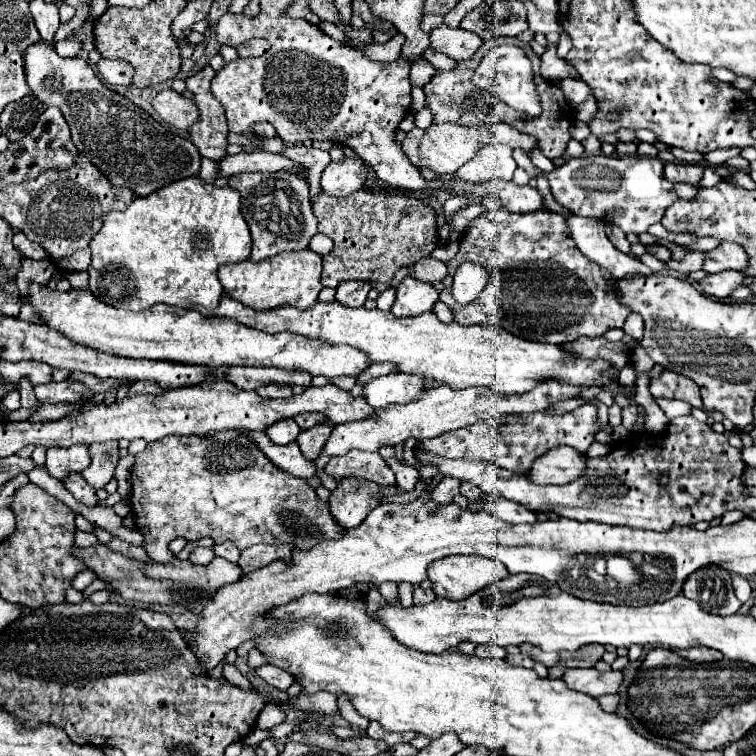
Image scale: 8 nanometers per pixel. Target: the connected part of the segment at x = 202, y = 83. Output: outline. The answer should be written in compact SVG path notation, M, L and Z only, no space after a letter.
M206 65L200 73L186 79L186 89L192 91L194 103L200 111L200 119L190 127L190 139L198 147L202 157L220 161L226 155L226 115L222 103L212 95L210 83L216 71Z

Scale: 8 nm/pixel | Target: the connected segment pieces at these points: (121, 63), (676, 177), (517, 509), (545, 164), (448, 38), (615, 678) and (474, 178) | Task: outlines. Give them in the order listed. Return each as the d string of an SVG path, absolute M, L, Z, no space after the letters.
M100 59L96 63L98 75L108 85L130 85L132 83L132 65L126 59Z
M666 163L664 167L664 177L670 179L672 183L690 183L698 185L702 179L704 167L702 165L688 165L688 163Z
M494 497L494 505L492 499L486 501L486 511L494 511L494 515L498 515L504 521L510 523L534 523L536 521L536 513L528 511L526 507L520 507L518 503L512 503L508 499L502 497Z
M534 147L534 149L530 149L530 159L532 159L532 163L538 167L538 169L542 169L542 171L552 171L554 169L554 165L552 165L552 161L548 159L548 157L544 157L544 153L538 149L538 147Z
M444 23L430 31L430 47L434 47L438 53L446 53L456 61L470 59L481 45L482 39L475 33L448 27Z
M568 669L562 677L566 685L574 691L582 691L592 697L612 695L620 691L622 671L598 671L598 669Z
M488 145L480 147L476 157L460 167L454 177L468 183L484 183L492 179L512 179L514 171L516 161L512 157L512 149L504 145Z

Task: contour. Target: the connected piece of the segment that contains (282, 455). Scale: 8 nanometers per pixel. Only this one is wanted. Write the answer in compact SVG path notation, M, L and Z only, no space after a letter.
M246 431L246 435L256 443L260 445L260 451L264 451L264 455L280 469L296 475L296 477L302 477L302 479L312 479L316 477L318 473L318 467L316 467L316 461L310 461L310 459L304 459L300 447L296 443L290 443L290 445L274 445L268 435L264 431Z

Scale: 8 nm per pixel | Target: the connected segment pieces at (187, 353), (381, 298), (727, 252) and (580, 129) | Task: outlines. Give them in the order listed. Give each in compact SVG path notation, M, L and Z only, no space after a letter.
M36 283L28 285L28 293L18 297L22 305L32 305L40 313L40 321L74 343L82 343L112 355L144 357L144 359L172 359L182 363L206 363L212 367L220 365L254 365L254 367L282 367L282 369L302 369L312 375L340 377L358 375L370 365L368 357L348 345L332 345L322 339L308 339L294 333L264 333L244 327L226 317L204 319L196 309L178 309L172 305L152 305L144 311L124 311L122 307L112 307L102 303L88 289L58 291L48 285L40 287Z
M388 287L386 291L382 291L382 293L378 295L378 299L376 299L378 307L380 307L380 309L390 309L392 303L394 303L394 293L396 293L394 287Z
M722 241L714 251L708 253L708 259L704 263L706 273L720 273L726 269L744 271L748 267L748 253L738 243Z
M575 121L570 126L570 134L573 139L583 141L590 135L589 127L584 122Z

